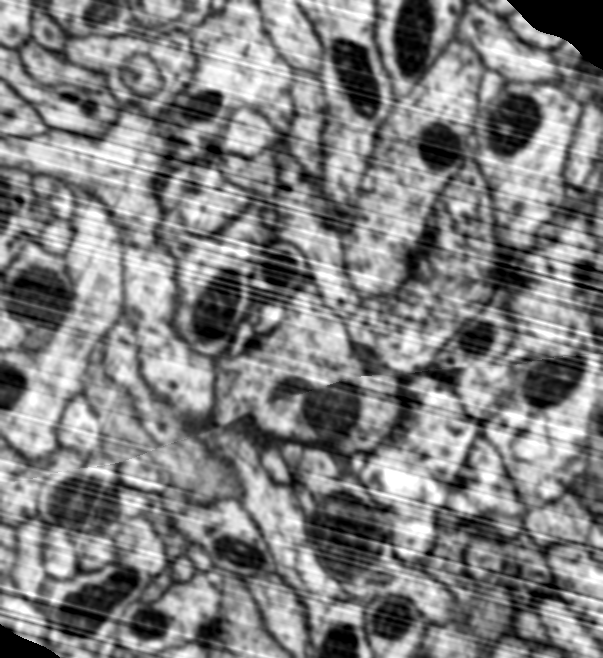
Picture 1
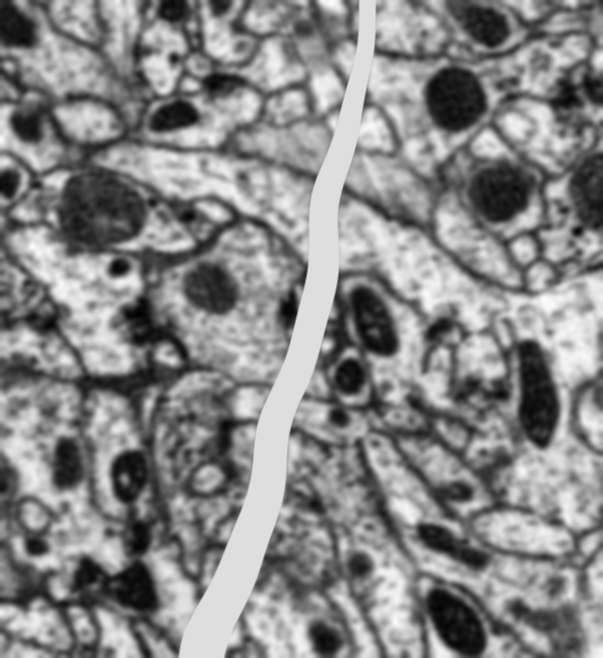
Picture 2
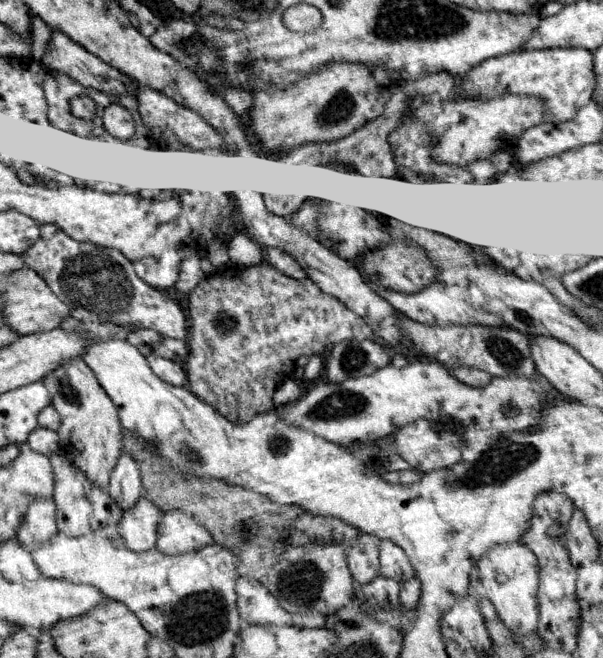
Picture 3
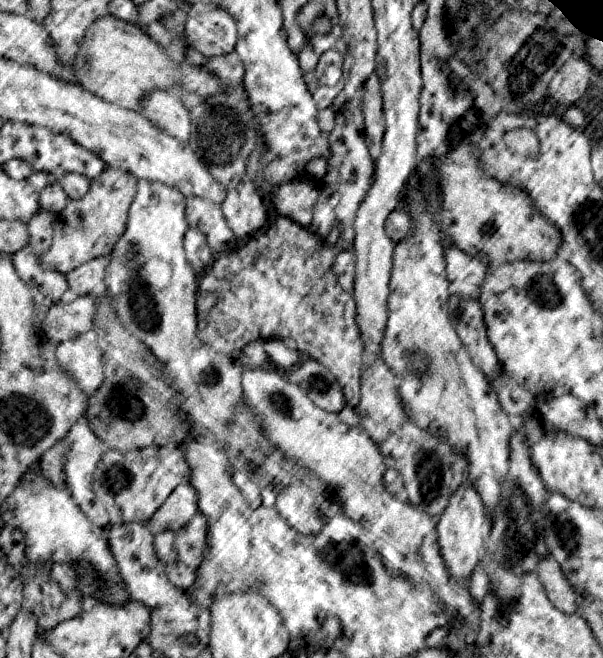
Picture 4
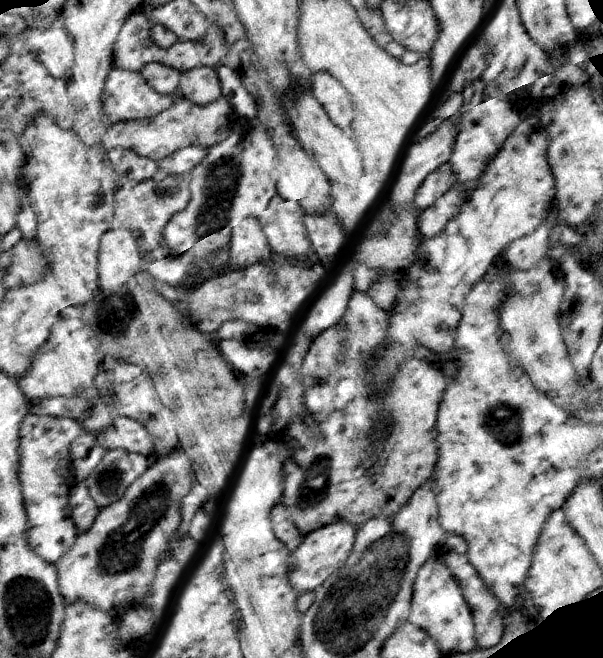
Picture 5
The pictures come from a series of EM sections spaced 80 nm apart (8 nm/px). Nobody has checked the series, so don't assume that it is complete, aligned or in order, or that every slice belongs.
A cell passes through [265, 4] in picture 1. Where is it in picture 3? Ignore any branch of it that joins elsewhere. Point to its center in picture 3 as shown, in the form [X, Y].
[578, 378]

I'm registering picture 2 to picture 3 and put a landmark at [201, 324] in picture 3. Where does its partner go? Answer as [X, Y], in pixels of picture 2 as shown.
[198, 270]

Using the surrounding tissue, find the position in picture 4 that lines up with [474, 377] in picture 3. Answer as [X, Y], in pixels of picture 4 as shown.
[388, 485]

